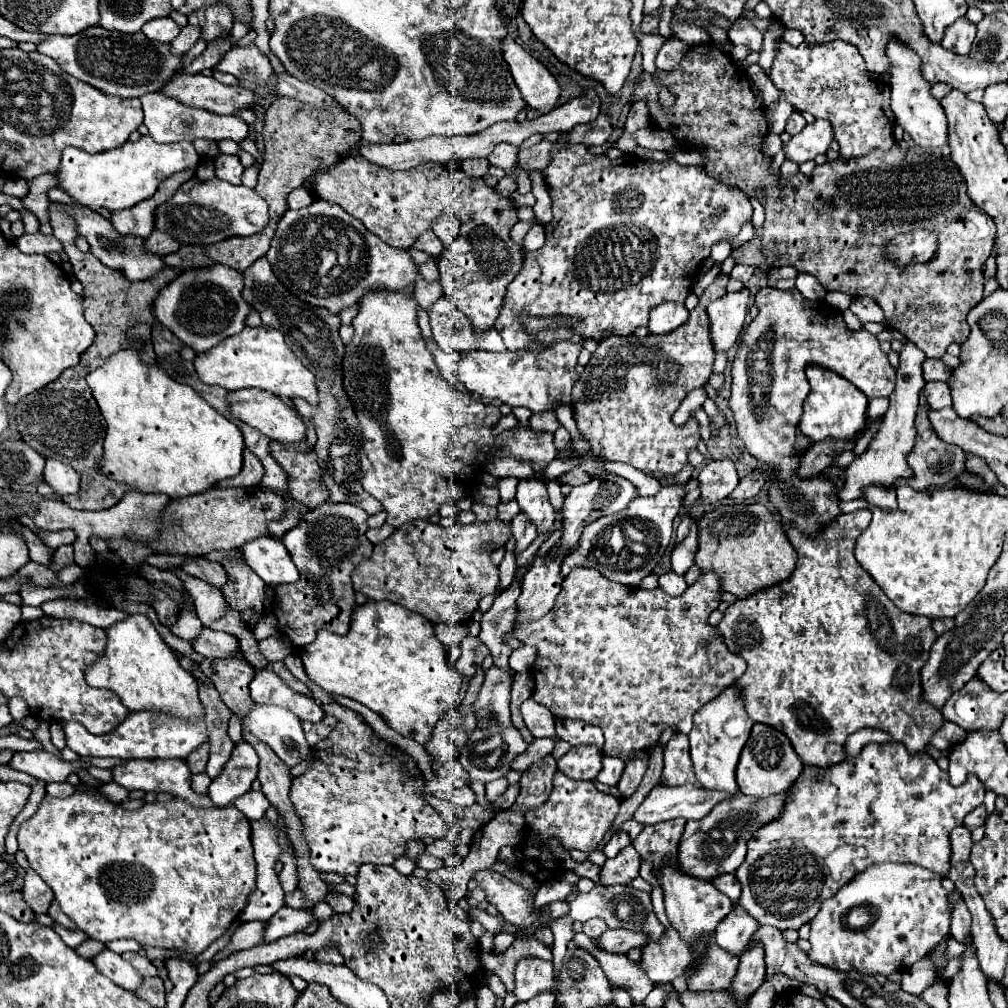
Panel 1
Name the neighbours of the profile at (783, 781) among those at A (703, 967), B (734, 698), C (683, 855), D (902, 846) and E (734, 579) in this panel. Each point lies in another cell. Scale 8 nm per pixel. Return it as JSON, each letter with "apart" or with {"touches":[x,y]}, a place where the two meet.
{"A":"apart","B":{"touches":[739,758]},"C":{"touches":[760,797]},"D":{"touches":[796,778]},"E":"apart"}

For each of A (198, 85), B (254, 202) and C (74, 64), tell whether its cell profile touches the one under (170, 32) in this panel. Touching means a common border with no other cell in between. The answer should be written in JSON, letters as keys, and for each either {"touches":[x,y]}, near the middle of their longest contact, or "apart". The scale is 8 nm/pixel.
{"A":"apart","B":"apart","C":{"touches":[152,39]}}

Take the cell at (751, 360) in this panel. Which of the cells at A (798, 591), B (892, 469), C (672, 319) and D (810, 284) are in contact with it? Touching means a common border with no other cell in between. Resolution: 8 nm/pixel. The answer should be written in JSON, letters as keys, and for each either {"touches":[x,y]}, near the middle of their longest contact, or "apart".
{"A":{"touches":[820,531]},"B":{"touches":[895,384]},"C":"apart","D":{"touches":[805,298]}}

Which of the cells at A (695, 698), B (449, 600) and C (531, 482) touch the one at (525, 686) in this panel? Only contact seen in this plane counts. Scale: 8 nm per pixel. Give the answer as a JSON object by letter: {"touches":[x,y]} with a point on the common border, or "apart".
{"A":{"touches":[533,683]},"B":"apart","C":"apart"}

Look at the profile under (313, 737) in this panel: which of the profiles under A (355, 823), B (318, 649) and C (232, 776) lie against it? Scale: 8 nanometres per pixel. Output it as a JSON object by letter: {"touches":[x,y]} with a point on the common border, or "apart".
{"A":{"touches":[331,731]},"B":"apart","C":"apart"}

